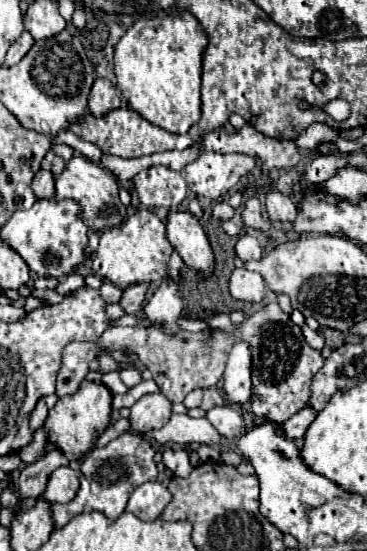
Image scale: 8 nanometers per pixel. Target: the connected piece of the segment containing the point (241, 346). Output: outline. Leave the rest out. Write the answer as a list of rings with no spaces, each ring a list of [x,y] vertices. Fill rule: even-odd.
[[[237,339],[225,367],[225,393],[231,403],[247,403],[251,397],[251,345]]]

